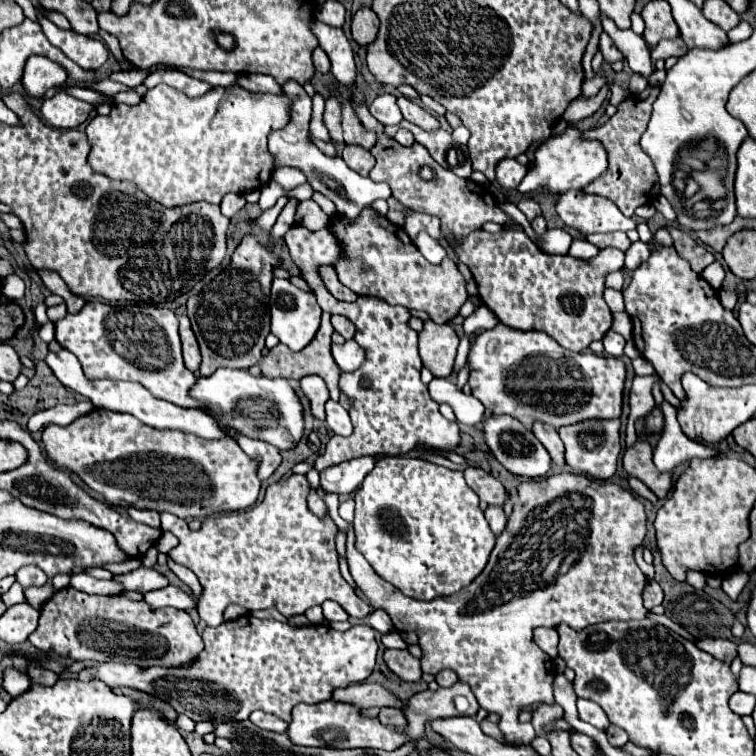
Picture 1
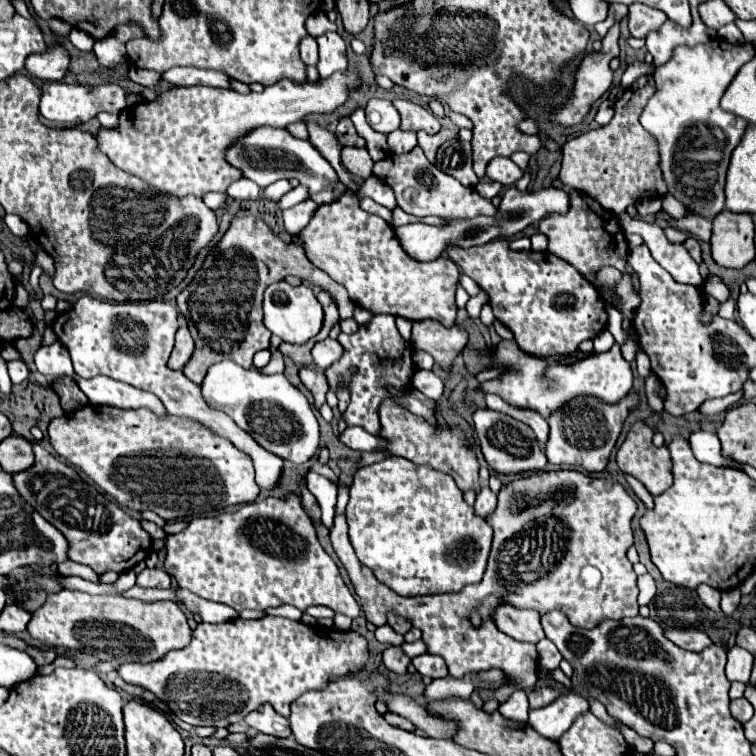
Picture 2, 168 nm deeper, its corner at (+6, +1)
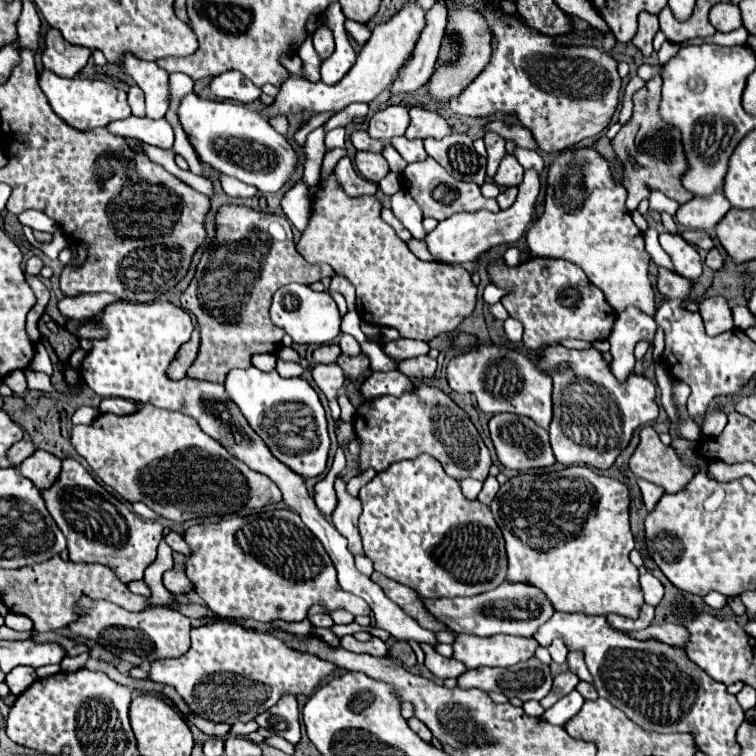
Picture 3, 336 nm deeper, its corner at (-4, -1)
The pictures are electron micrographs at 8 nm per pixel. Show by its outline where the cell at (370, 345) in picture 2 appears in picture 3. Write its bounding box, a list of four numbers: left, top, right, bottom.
[339,334,363,356]

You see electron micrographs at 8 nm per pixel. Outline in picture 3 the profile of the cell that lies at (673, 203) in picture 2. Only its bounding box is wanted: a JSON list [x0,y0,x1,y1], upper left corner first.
[675,194,731,230]

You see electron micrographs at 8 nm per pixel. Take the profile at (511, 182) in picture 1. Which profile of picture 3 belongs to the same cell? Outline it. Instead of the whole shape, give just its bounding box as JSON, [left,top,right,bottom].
[493,154,523,186]

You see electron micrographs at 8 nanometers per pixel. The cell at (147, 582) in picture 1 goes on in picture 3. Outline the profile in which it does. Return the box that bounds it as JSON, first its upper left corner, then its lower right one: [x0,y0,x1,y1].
[163,570,193,594]

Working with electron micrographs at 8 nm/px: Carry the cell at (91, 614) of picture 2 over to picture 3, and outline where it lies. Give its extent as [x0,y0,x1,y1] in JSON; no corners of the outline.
[67,596,191,666]

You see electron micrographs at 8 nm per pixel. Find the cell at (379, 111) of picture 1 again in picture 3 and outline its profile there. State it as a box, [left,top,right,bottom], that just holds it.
[369,104,409,142]

